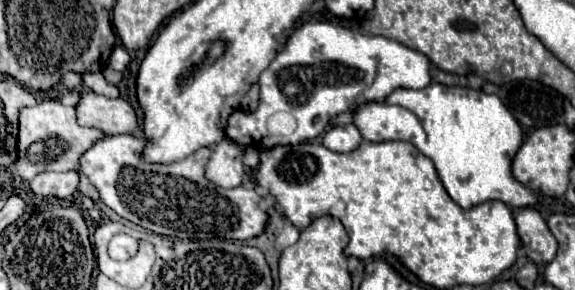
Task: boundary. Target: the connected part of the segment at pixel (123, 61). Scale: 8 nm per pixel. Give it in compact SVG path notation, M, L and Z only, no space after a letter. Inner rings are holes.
M116 46L116 48L114 48L114 52L112 52L112 56L110 56L108 68L116 70L116 72L122 72L122 70L128 66L128 62L130 62L128 52L126 52L122 46Z

